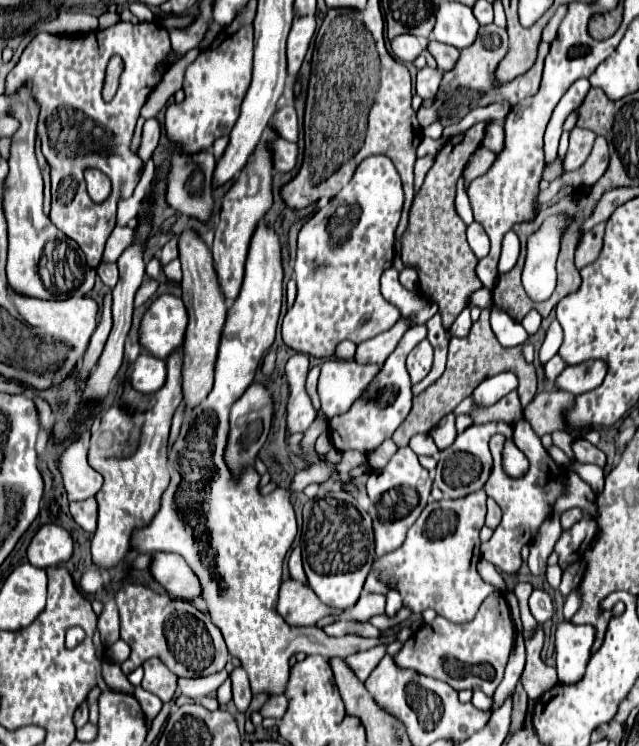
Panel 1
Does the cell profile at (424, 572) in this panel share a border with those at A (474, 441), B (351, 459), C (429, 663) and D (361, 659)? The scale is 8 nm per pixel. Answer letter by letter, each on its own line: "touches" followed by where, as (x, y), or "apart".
A: touches (463, 496)
B: apart
C: touches (469, 620)
D: apart

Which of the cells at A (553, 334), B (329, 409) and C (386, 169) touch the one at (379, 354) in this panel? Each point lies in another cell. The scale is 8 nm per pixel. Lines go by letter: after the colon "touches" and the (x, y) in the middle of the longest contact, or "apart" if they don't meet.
A: apart
B: touches (365, 363)
C: touches (379, 332)

